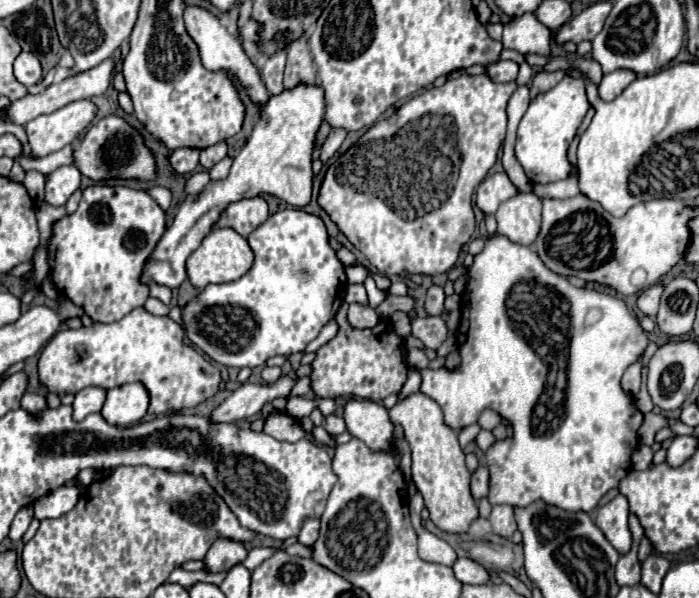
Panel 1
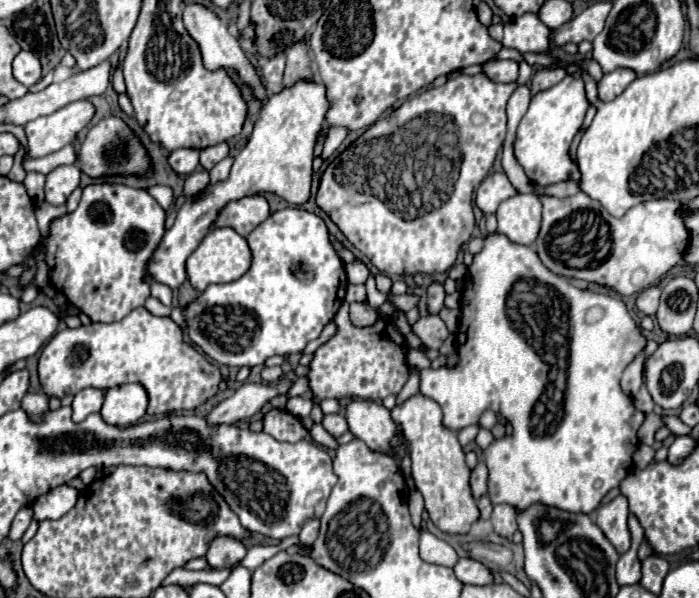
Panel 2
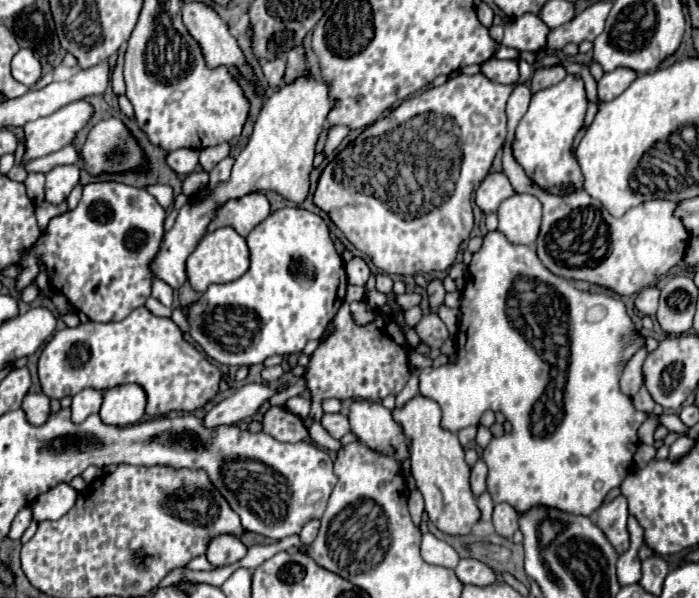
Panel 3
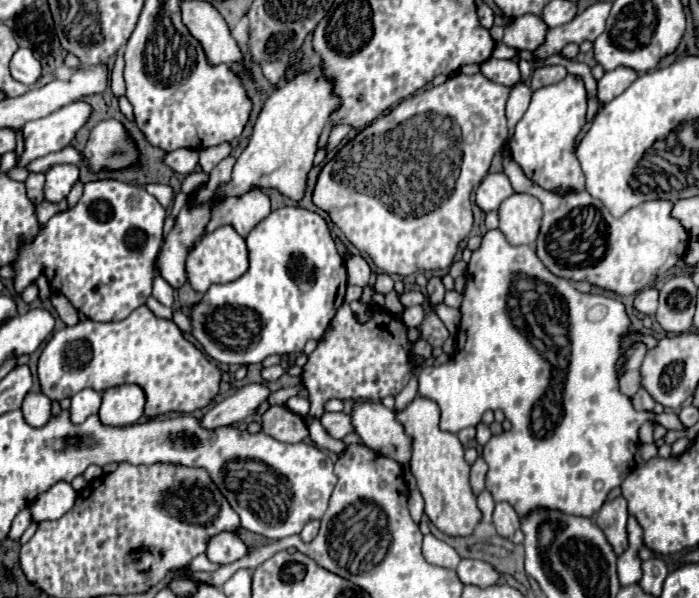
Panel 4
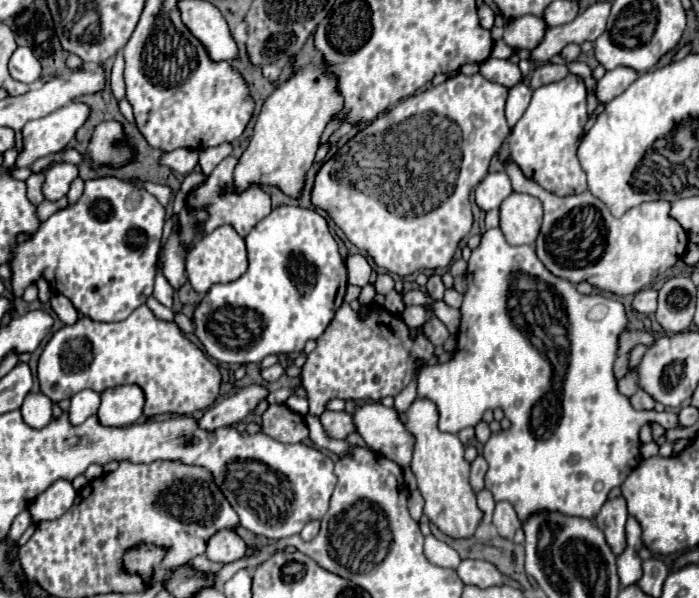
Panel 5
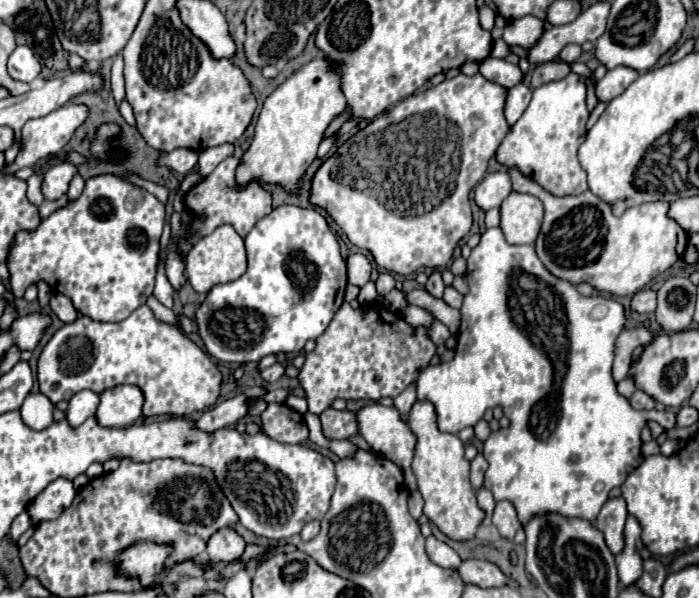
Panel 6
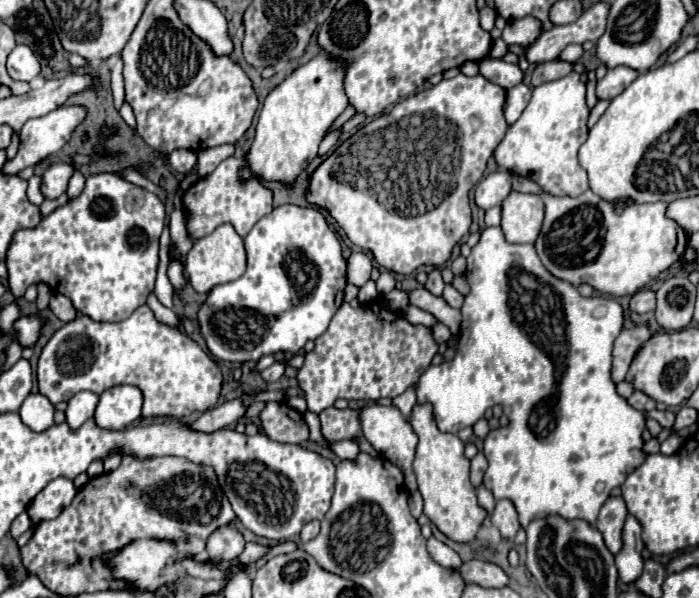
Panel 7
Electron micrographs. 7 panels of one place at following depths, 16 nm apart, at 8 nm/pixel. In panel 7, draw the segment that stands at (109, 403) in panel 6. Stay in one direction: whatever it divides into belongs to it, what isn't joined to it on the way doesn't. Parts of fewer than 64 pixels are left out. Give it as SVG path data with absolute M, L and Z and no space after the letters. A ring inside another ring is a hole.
M114 386L100 394L96 408L96 424L100 428L128 428L142 414L142 392L136 386Z

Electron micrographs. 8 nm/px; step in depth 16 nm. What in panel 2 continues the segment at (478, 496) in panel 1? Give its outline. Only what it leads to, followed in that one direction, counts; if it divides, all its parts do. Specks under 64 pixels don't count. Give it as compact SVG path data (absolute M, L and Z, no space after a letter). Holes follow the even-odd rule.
M480 462L470 478L470 486L472 486L472 496L478 500L480 496L484 496L488 492L488 468L484 462Z

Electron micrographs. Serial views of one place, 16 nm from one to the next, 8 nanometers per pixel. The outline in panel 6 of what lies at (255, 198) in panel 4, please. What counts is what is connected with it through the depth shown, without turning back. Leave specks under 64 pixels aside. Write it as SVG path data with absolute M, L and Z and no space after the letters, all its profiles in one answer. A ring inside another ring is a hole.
M228 156L226 160L222 160L216 170L206 176L198 186L194 186L188 194L186 194L186 208L196 212L196 214L204 214L204 218L196 218L192 228L196 236L206 236L210 234L214 228L222 226L222 224L230 224L234 226L234 230L244 238L258 220L262 220L264 216L268 216L272 212L272 198L270 194L256 182L248 184L246 188L238 190L236 180L234 180L234 170L240 164L238 158Z

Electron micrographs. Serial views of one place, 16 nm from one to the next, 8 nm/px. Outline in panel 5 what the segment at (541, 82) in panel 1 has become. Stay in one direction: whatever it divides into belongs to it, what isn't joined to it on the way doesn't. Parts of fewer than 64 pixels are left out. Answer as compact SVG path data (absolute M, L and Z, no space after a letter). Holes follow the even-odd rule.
M542 64L542 66L538 66L532 72L532 84L530 86L532 86L532 90L536 90L540 86L546 86L546 84L562 80L566 74L568 74L566 66L560 66L560 64Z

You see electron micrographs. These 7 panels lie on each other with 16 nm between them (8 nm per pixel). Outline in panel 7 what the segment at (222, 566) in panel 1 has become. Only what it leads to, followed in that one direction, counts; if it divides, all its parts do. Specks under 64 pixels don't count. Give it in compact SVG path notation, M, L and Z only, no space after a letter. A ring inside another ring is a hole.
M224 526L218 528L206 544L206 552L210 556L210 560L216 562L232 562L236 556L242 554L244 550L244 538L242 534L236 530L236 526Z

